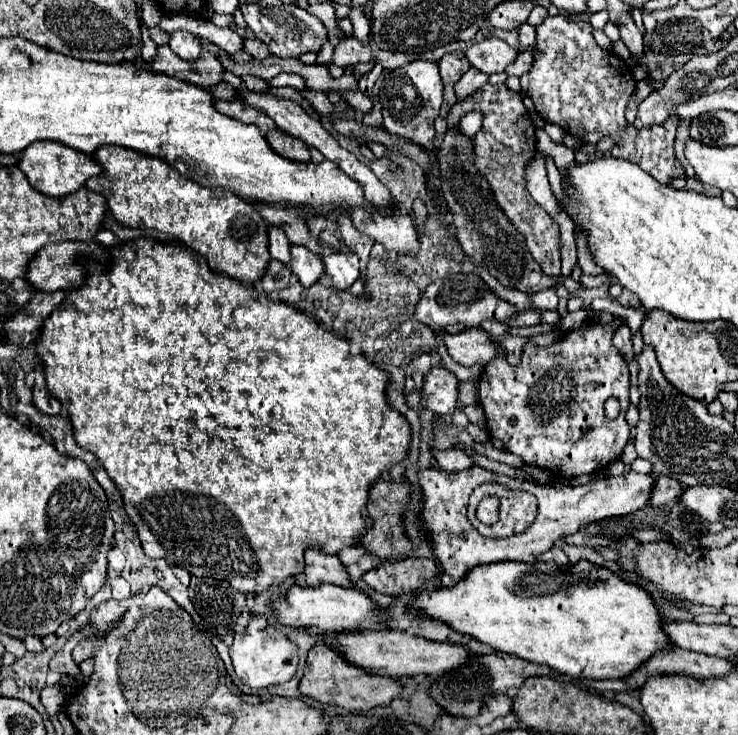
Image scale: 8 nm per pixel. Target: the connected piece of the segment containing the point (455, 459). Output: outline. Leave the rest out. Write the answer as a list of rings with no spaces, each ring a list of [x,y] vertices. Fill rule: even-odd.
[[[460,449],[433,450],[437,466],[448,471],[462,471],[472,466],[472,459]]]

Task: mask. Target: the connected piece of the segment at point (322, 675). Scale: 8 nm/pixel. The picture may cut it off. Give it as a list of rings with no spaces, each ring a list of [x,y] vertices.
[[[315,643],[315,647],[309,651],[305,675],[299,683],[299,691],[305,697],[317,699],[321,703],[337,705],[351,713],[359,713],[359,711],[369,711],[377,705],[391,703],[391,699],[395,699],[401,693],[401,683],[391,677],[377,677],[359,667],[353,667],[327,643]]]

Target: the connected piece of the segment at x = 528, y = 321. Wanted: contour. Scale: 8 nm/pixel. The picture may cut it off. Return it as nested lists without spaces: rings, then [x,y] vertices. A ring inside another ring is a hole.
[[[523,311],[519,313],[517,317],[511,317],[509,321],[505,321],[509,327],[523,327],[523,325],[537,325],[539,323],[539,317],[541,317],[541,311]]]

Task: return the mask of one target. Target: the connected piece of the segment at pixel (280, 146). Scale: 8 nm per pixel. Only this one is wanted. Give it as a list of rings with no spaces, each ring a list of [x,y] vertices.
[[[279,129],[269,131],[267,143],[277,155],[281,155],[289,161],[297,161],[297,163],[309,163],[311,161],[311,153],[309,153],[307,145],[295,137],[289,137],[287,133],[281,133]]]

